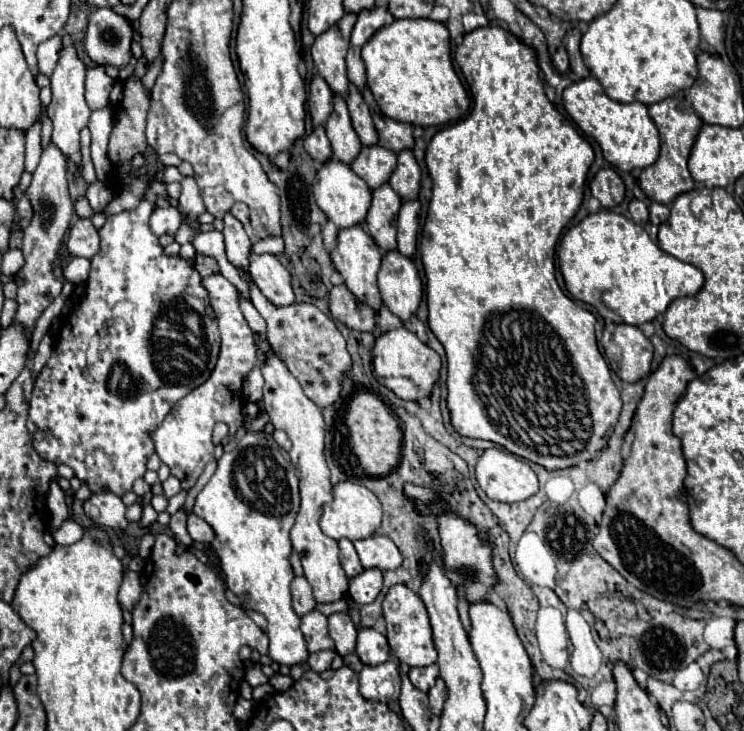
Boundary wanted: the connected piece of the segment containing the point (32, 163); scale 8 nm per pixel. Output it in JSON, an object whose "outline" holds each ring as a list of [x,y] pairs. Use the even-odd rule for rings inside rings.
{"outline":[[[43,105],[41,107],[41,115],[39,119],[27,129],[27,155],[25,155],[25,171],[33,173],[37,163],[39,163],[39,157],[41,157],[41,125],[43,125],[43,119],[47,117],[47,107]]]}

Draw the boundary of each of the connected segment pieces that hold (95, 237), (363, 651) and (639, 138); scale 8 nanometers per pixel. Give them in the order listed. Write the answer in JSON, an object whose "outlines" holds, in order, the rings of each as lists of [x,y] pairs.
{"outlines":[[[[79,219],[75,225],[69,229],[67,237],[67,253],[61,257],[61,265],[65,267],[73,257],[87,257],[91,259],[93,255],[99,253],[99,233],[95,231],[93,223],[89,219]]],[[[365,627],[357,635],[357,655],[363,665],[381,665],[391,659],[387,637],[371,627]]],[[[587,77],[569,85],[563,91],[563,107],[571,115],[571,119],[579,125],[581,131],[601,145],[603,157],[617,169],[621,171],[643,169],[657,161],[659,131],[643,103],[639,101],[617,103],[609,99],[605,93],[601,93],[601,83],[595,77]]]]}

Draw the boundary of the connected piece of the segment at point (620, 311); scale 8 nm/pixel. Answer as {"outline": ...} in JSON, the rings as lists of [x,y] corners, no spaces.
{"outline":[[[607,209],[587,215],[581,223],[567,229],[559,245],[559,269],[563,273],[567,291],[577,301],[593,305],[603,319],[609,319],[613,323],[629,323],[635,327],[653,321],[657,315],[665,313],[667,305],[673,299],[695,295],[705,283],[705,277],[697,267],[667,255],[651,241],[641,225]]]}

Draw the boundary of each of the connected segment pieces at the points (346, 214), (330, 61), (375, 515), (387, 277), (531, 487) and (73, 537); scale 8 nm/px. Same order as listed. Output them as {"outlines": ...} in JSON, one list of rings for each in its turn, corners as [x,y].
{"outlines":[[[[331,157],[321,165],[315,175],[315,201],[339,229],[345,229],[365,221],[367,209],[371,205],[371,189],[359,175],[353,173],[347,163],[341,163],[339,159]]],[[[345,13],[333,27],[317,35],[311,47],[311,57],[317,65],[319,75],[331,85],[333,93],[343,93],[343,97],[347,97],[349,85],[345,55],[349,49],[349,37],[355,21],[357,21],[355,13]]],[[[343,481],[333,487],[333,501],[323,507],[323,517],[321,517],[321,529],[327,537],[337,541],[343,537],[349,541],[367,539],[379,529],[379,525],[381,525],[381,505],[375,493],[351,481]]],[[[397,249],[387,251],[383,255],[377,281],[383,303],[401,321],[407,321],[413,313],[417,313],[423,295],[423,285],[409,257],[401,255]]],[[[487,449],[479,457],[477,481],[489,499],[501,503],[525,501],[539,489],[537,475],[525,459],[503,449]]],[[[67,519],[55,533],[53,533],[53,539],[57,545],[71,545],[75,541],[79,541],[83,537],[83,527],[77,525],[75,521]]]]}

